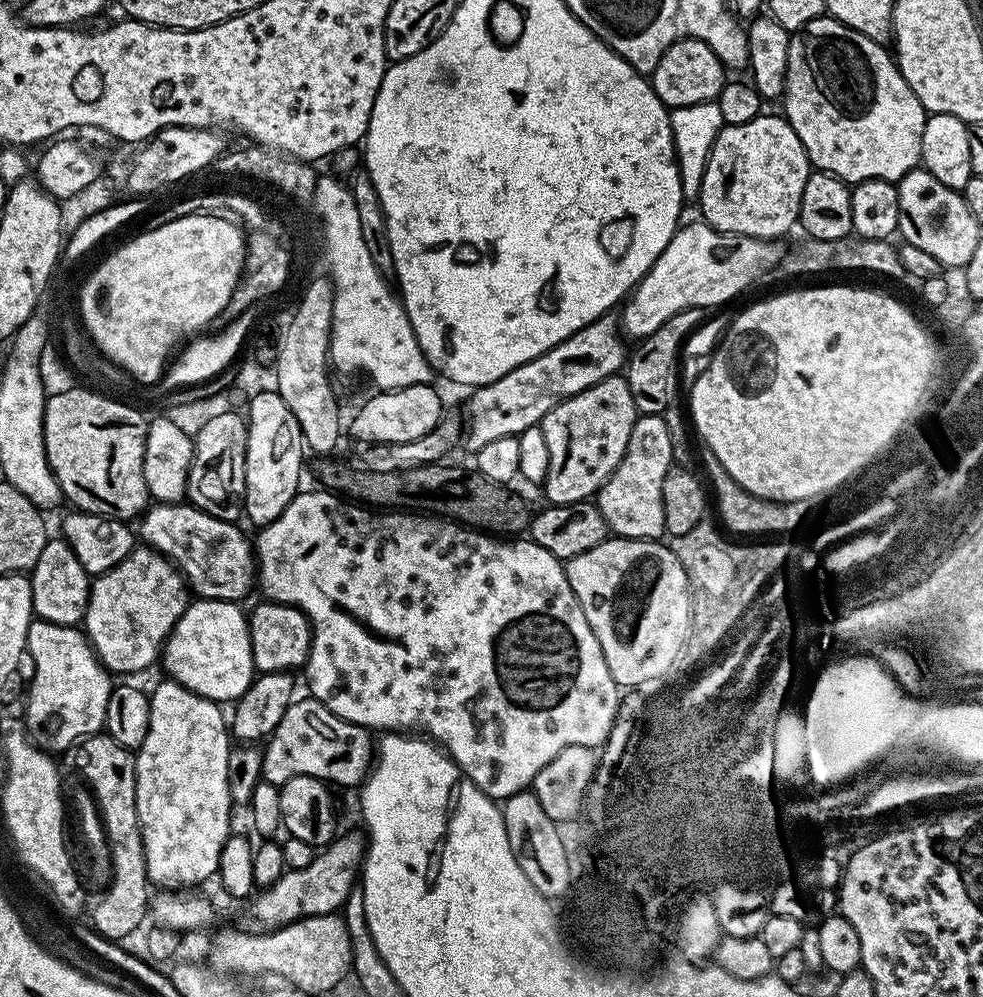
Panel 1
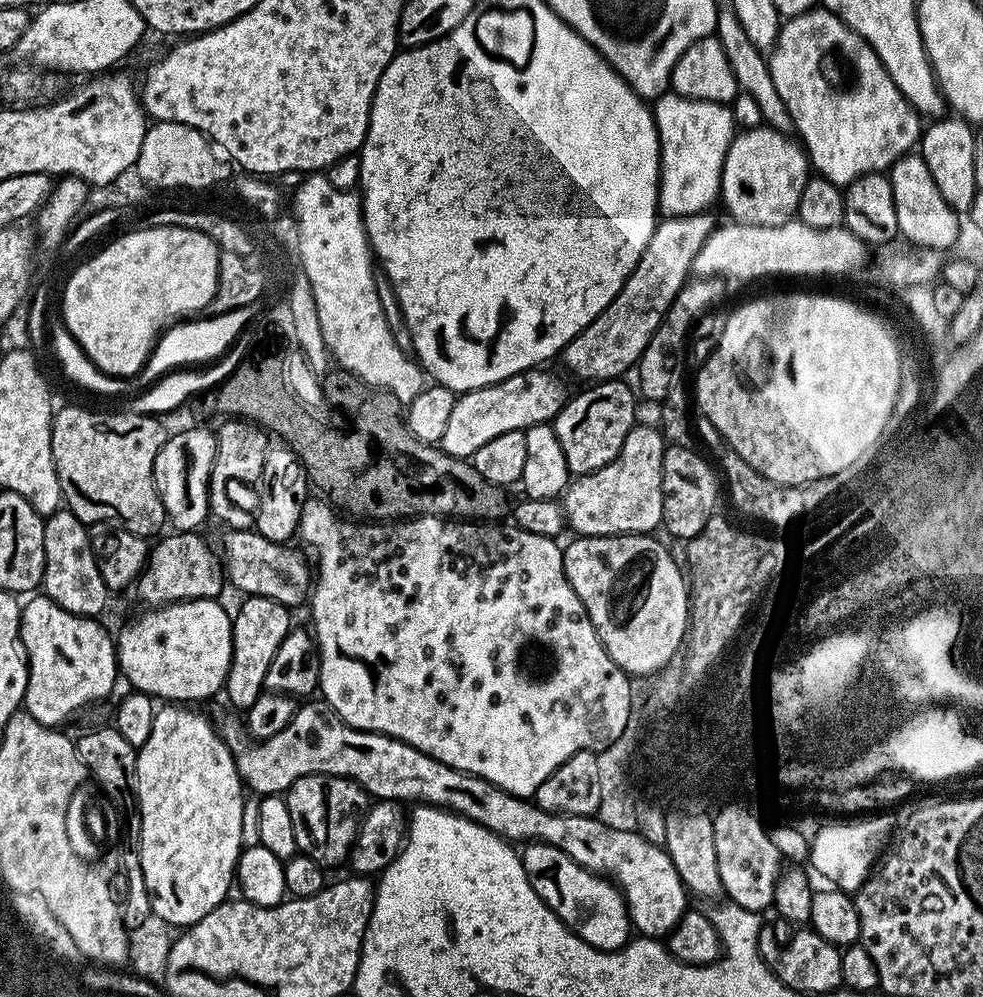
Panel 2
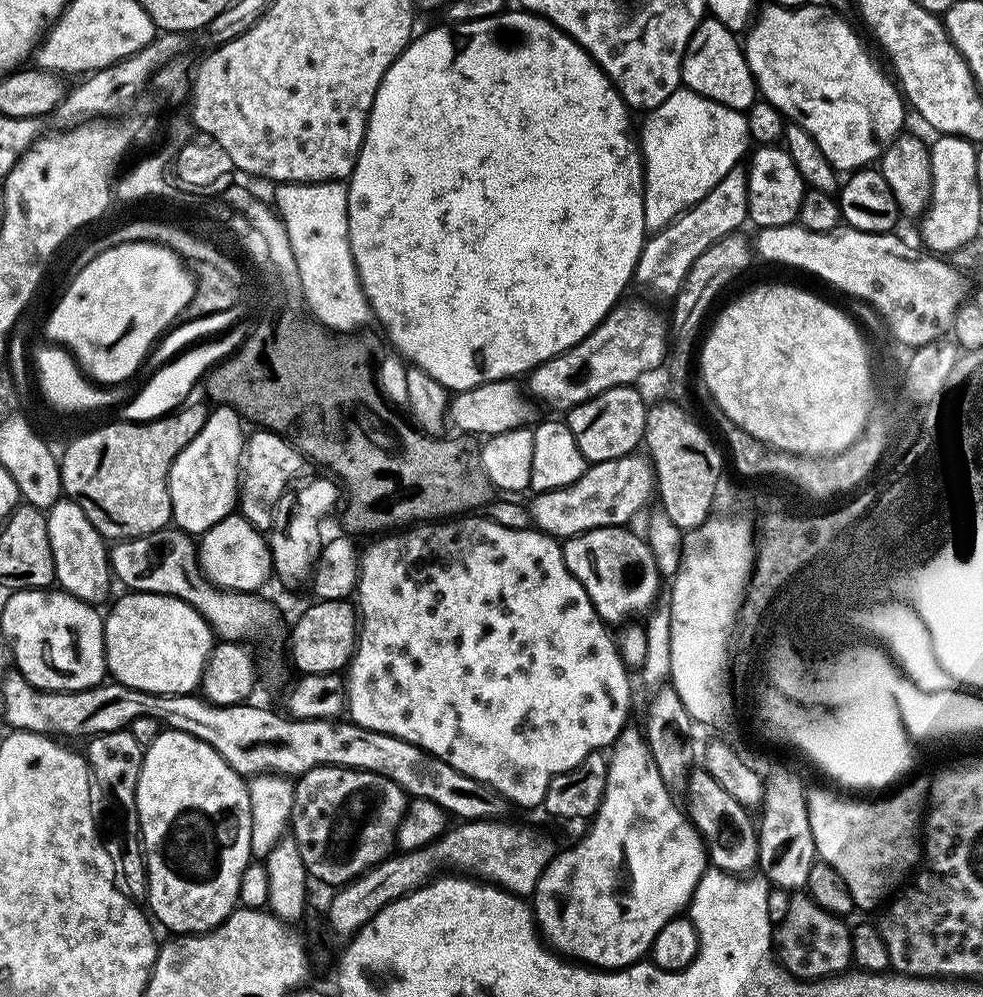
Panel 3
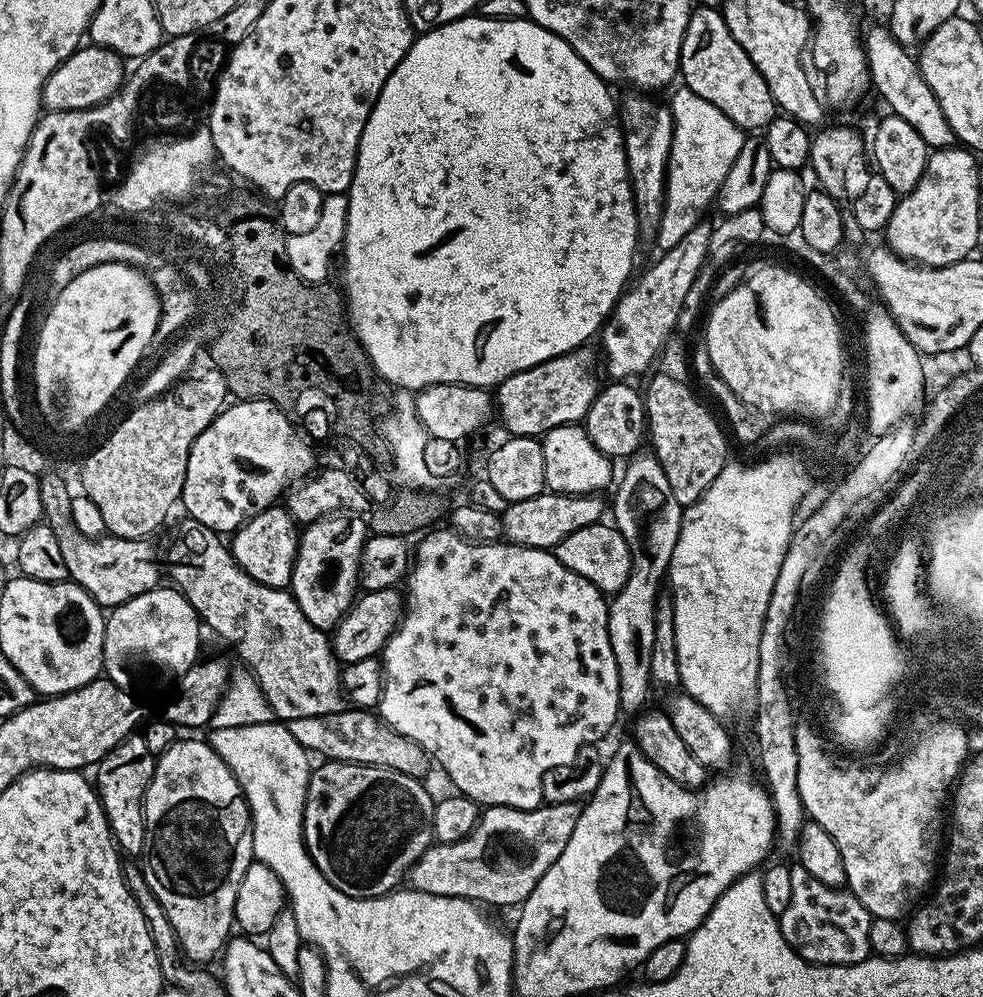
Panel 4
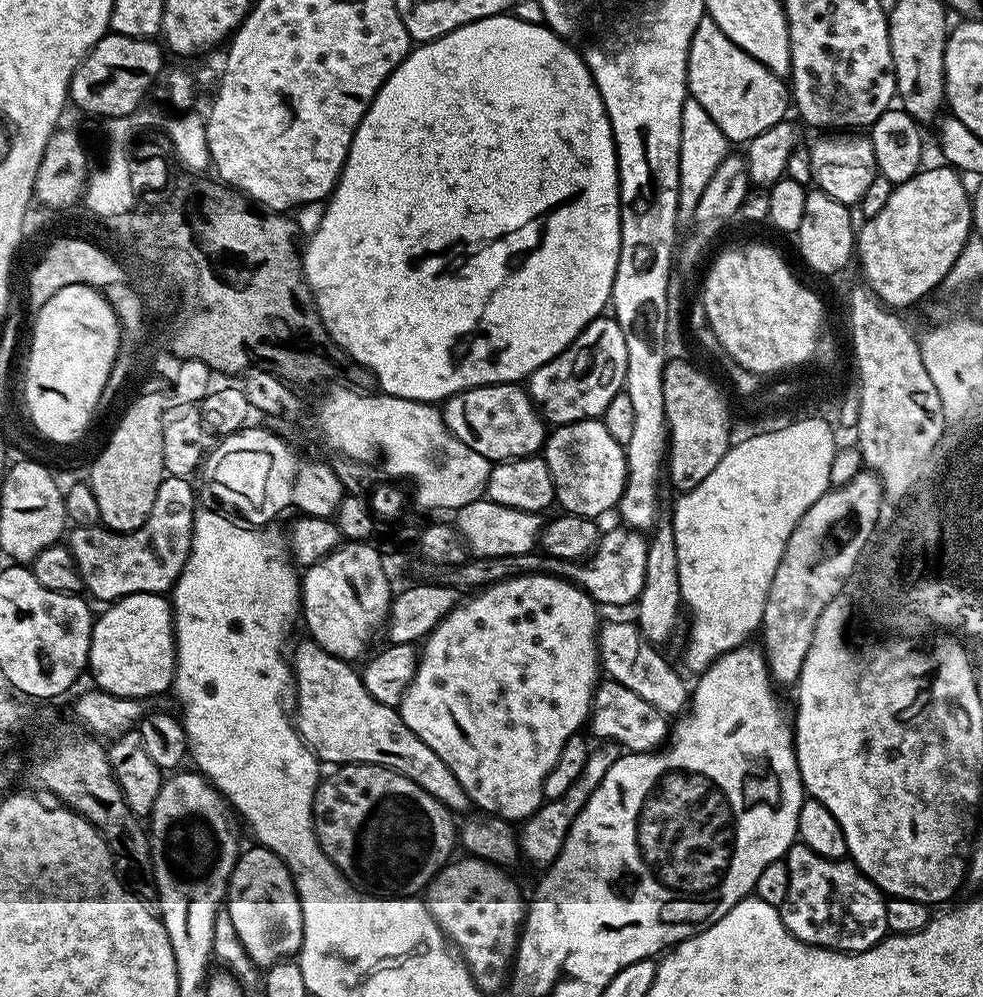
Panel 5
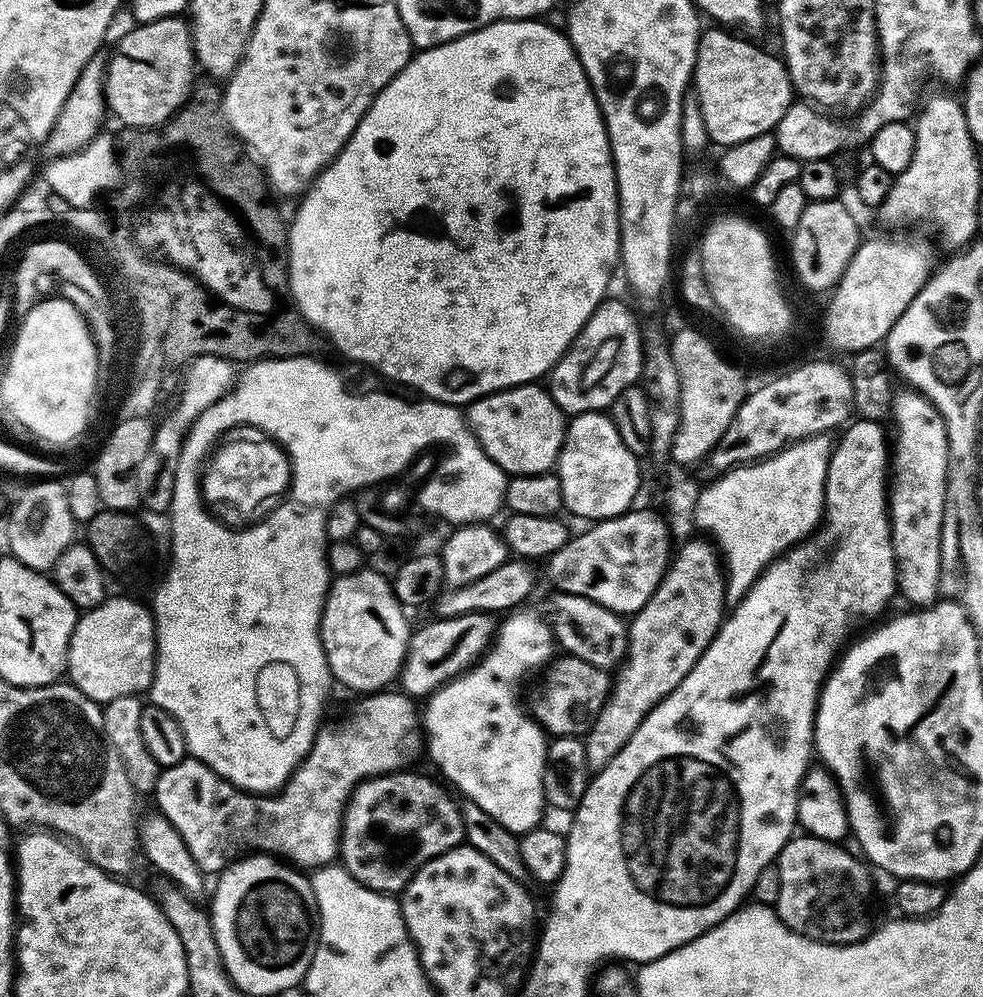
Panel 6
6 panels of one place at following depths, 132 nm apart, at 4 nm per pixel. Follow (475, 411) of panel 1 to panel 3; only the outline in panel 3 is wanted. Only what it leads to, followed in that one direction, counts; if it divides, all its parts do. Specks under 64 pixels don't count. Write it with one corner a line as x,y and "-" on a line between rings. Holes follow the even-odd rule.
737,166
702,198
694,207
686,209
675,221
665,226
659,232
651,233
644,241
644,248
640,252
640,257
636,263
636,275
634,277
635,287
640,287
648,296
657,296
660,300
671,301
680,293
680,287
688,279
690,266
698,262
700,255
706,251
718,238
722,238
731,232
741,231
748,220
748,173
743,167

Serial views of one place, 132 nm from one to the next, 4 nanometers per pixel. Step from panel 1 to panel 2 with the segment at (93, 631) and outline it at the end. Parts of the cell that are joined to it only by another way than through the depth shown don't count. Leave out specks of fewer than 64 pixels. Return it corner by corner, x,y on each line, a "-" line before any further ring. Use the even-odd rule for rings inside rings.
173,531
160,545
148,553
148,562
134,591
145,600
145,605
159,606
177,600
214,600
226,588
226,573
221,557
200,537
199,531

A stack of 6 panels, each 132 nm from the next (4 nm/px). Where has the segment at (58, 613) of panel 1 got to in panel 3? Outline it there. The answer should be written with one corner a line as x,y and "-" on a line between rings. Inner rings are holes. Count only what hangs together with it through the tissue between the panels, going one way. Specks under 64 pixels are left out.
57,500
52,508
47,509
46,515
50,534
50,554
54,554
55,583
74,598
93,606
100,606
107,598
112,584
114,585
110,567
110,548
105,537
93,526
90,518
86,518
82,506
78,506
78,502
73,500

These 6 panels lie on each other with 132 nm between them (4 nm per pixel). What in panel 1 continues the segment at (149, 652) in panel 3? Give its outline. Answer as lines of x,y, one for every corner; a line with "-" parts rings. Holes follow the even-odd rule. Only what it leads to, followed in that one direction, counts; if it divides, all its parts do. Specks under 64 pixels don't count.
196,598
189,603
188,609
178,618
174,630
165,640
162,649
162,665
169,677
183,688
197,692
208,700
217,702
235,702
252,685
256,667
252,661
250,650
250,630
245,609
240,609
239,603
230,600
205,600

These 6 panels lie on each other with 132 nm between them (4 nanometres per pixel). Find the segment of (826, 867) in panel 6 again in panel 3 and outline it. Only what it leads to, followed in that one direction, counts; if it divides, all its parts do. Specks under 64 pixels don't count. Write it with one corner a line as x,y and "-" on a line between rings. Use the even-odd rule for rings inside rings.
807,894
792,896
790,910
781,924
775,925
774,936
786,951
792,955
796,964
789,963
787,970
791,976
802,981
827,980
829,976
838,976
849,971
852,962
852,928
832,912
822,910

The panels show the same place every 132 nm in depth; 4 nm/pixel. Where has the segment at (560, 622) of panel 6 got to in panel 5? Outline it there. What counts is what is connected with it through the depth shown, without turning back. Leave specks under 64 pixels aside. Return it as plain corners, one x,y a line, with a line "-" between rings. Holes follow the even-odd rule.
603,621
597,629
597,651
603,673
628,690
633,690
634,694
650,702
664,715
676,716
683,713
690,702
689,687
686,688
681,676
658,654
659,649
643,639
637,625
629,622

